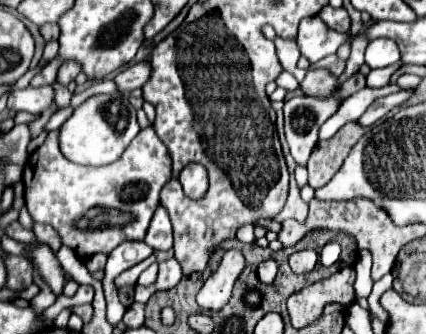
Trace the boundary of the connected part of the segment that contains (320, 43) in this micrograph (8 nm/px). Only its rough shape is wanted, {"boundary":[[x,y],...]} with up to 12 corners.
{"boundary":[[318,17],[300,21],[296,43],[312,65],[357,36],[334,33]]}

